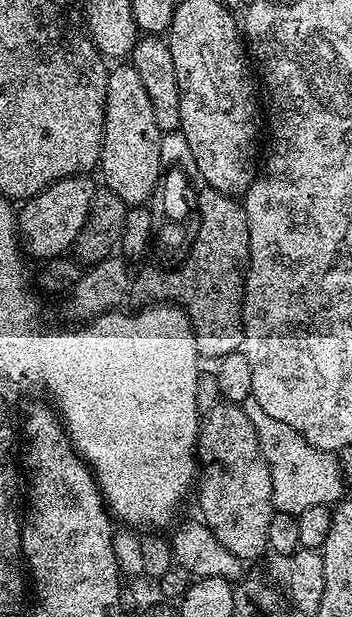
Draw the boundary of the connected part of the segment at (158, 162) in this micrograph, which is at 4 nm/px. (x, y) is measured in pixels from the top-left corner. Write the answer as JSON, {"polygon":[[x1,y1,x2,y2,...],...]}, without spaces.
{"polygon":[[122,62,119,68,111,67,106,78,106,121,104,122,104,138,102,139,102,158,100,173,106,179,105,187,116,198,120,198,128,206,142,206,150,195,157,193,164,173,162,166,162,148,158,145,160,133,156,126,156,114,152,114,152,102,148,102,148,93,144,90,144,82,140,82,140,74,129,63]]}

